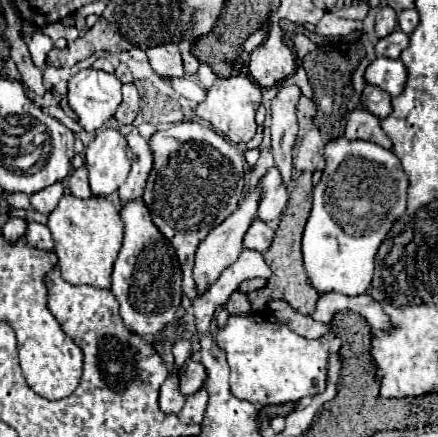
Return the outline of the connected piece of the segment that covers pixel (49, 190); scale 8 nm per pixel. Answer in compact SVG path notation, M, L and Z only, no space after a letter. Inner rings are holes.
M54 183L54 185L50 185L50 187L46 187L46 189L30 195L32 209L34 209L34 211L40 211L40 213L44 213L44 215L50 215L50 213L54 211L54 207L58 205L62 193L64 193L62 185L60 185L60 183Z

